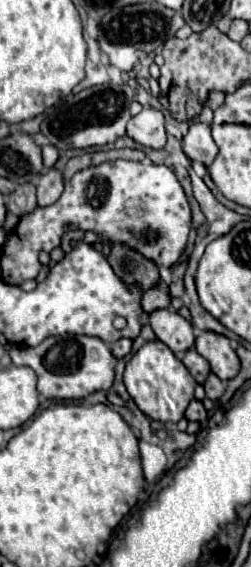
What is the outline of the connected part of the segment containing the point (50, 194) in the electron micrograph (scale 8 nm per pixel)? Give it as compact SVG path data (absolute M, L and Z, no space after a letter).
M50 168L46 174L40 176L38 180L38 206L50 206L54 204L64 188L64 178L62 172L56 168Z

